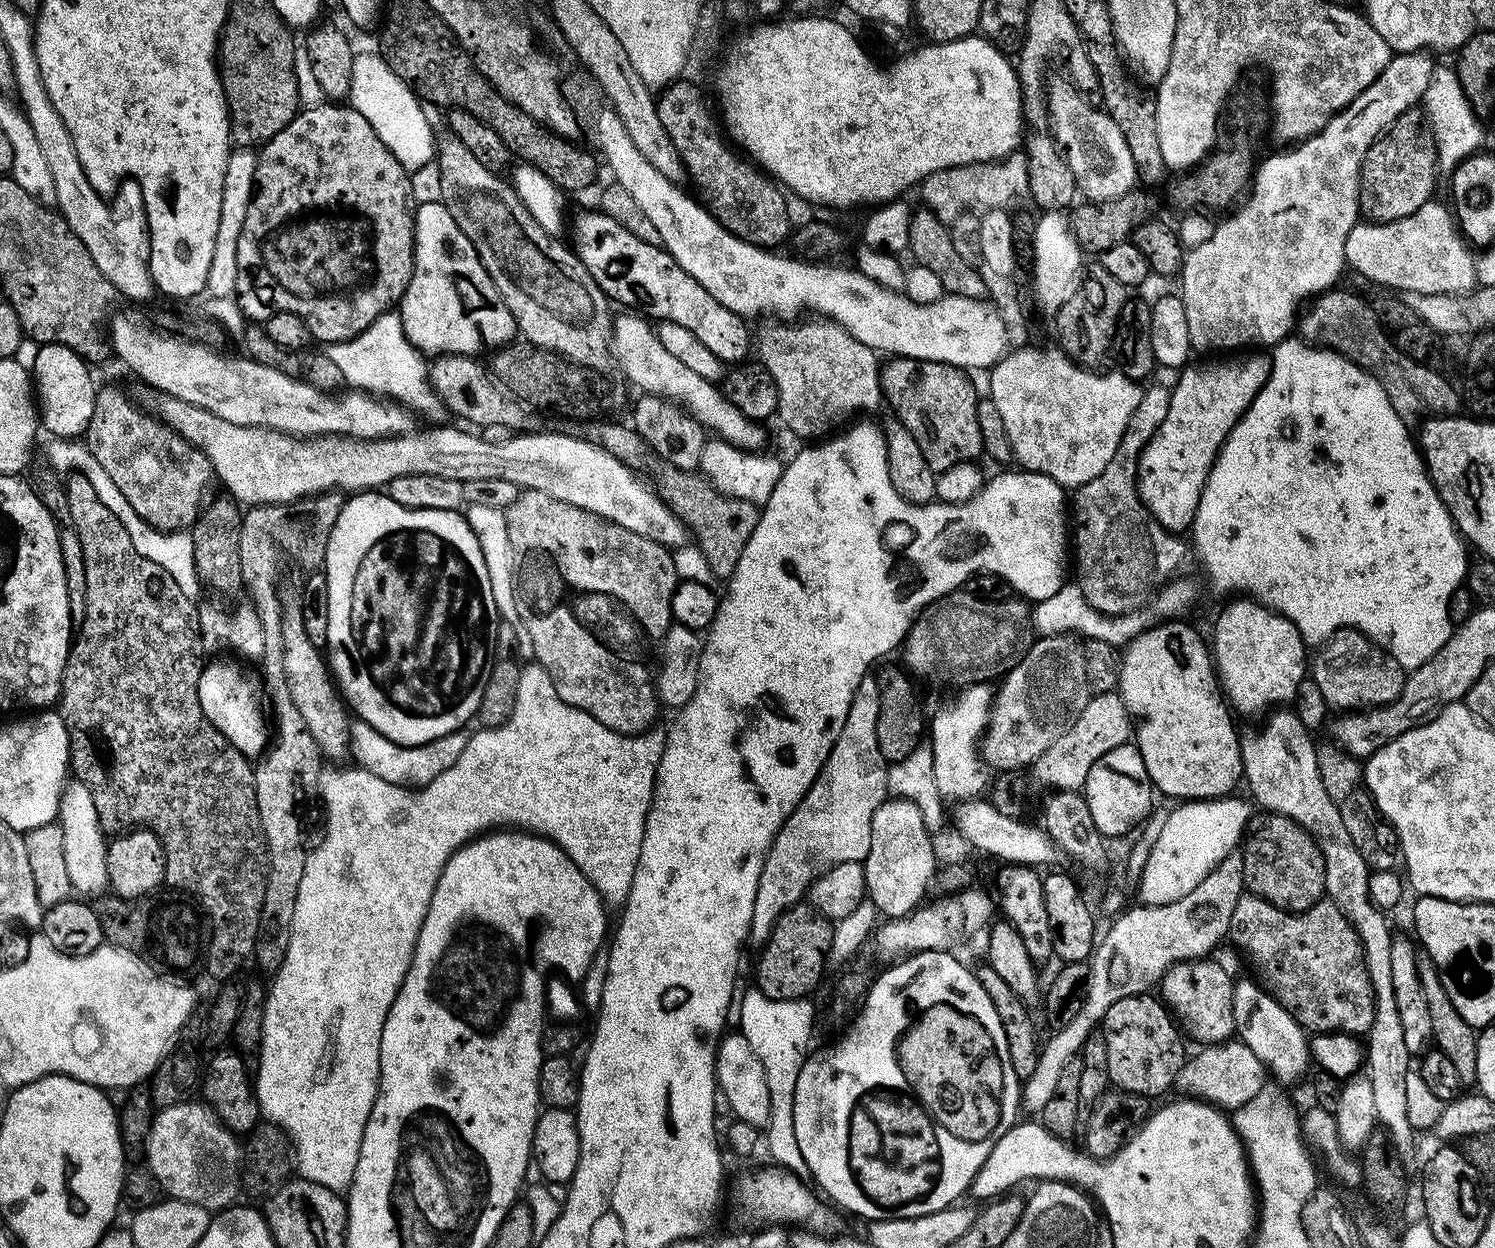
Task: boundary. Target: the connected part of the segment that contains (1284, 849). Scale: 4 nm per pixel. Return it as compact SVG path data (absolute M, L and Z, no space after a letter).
M1257 811L1242 837L1242 874L1249 893L1284 912L1305 912L1326 896L1326 862L1314 838L1277 812Z

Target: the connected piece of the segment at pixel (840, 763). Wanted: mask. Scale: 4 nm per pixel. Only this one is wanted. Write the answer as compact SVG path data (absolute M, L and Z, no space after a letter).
M869 674L862 678L862 682L858 682L858 690L854 690L854 702L850 702L850 714L846 714L846 726L842 726L842 734L838 734L838 742L834 742L834 746L830 750L830 754L826 758L826 762L822 766L822 770L818 774L818 778L814 782L814 786L810 786L810 790L802 798L802 802L798 802L796 809L788 815L786 822L776 831L776 836L772 839L770 850L764 859L762 866L762 874L758 878L758 890L754 898L754 914L752 915L752 925L748 928L748 940L756 943L756 946L762 946L770 938L770 934L774 930L776 920L788 908L794 908L801 903L808 895L808 889L811 888L813 882L826 870L830 870L834 866L838 866L842 862L863 862L870 853L870 834L871 819L874 818L874 812L878 810L881 803L889 795L887 788L887 774L889 761L885 760L882 750L878 750L878 718L880 717L880 695L878 694L878 682L875 675Z

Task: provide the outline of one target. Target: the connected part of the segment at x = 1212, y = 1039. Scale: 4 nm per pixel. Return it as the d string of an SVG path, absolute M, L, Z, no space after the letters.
M1212 959L1183 960L1180 964L1171 964L1158 986L1164 994L1163 1003L1192 1027L1193 1038L1201 1040L1199 1043L1204 1046L1223 1044L1225 1040L1233 1039L1236 1031L1232 993L1234 979L1218 961Z

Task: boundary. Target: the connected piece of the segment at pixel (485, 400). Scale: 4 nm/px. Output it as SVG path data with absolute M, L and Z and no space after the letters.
M441 354L431 361L428 369L428 382L436 391L436 397L445 409L456 416L476 424L477 429L486 426L506 426L519 429L521 401L508 392L502 382L496 380L487 367L484 368L472 356Z

